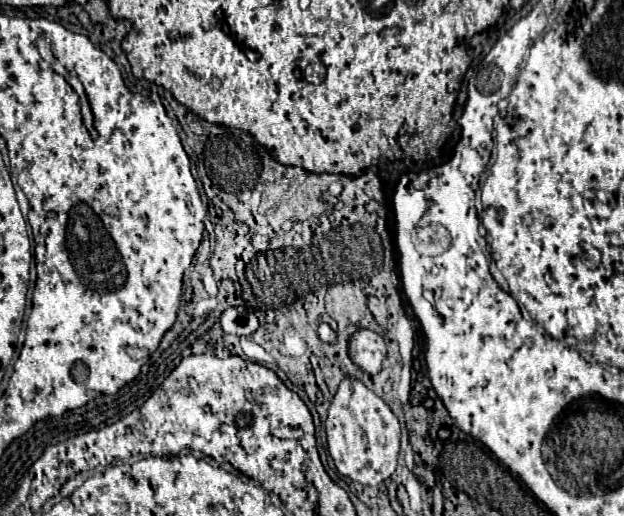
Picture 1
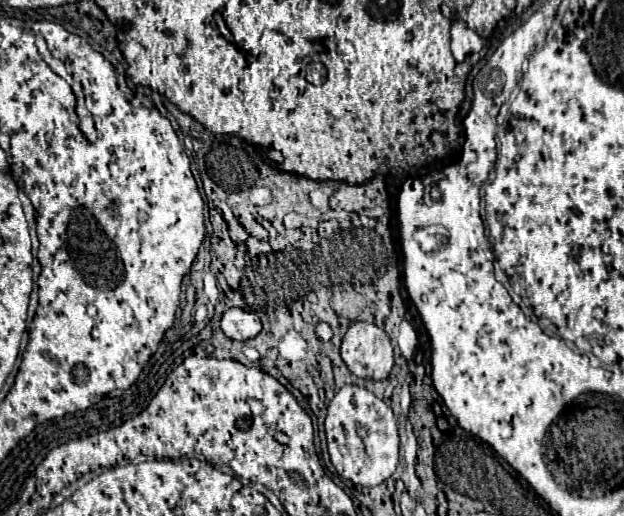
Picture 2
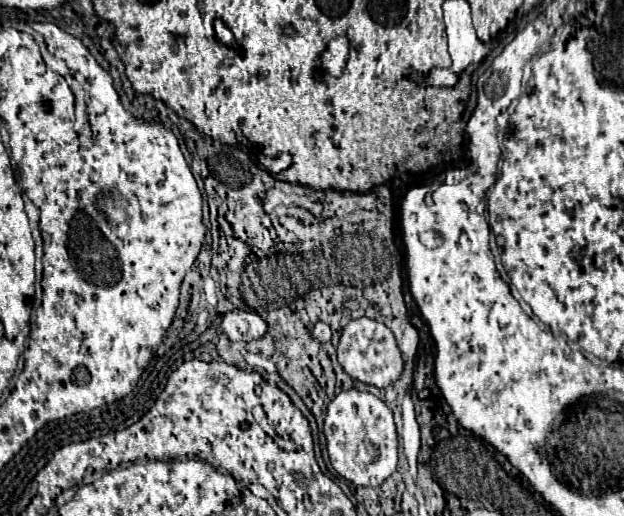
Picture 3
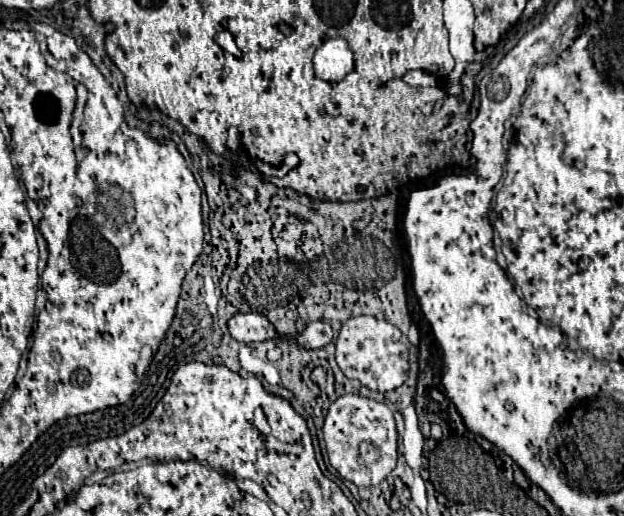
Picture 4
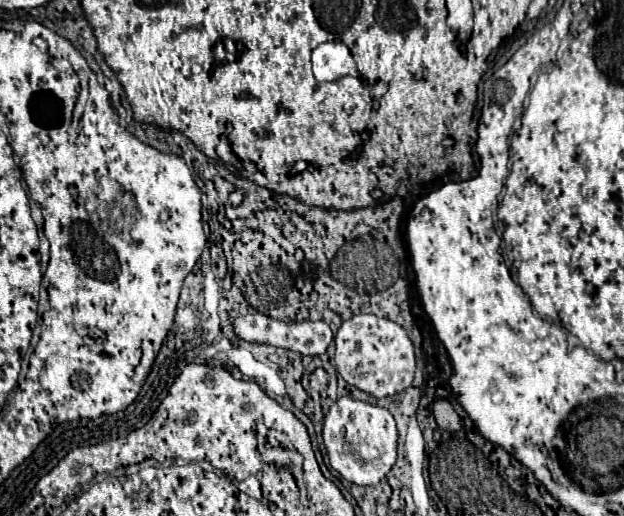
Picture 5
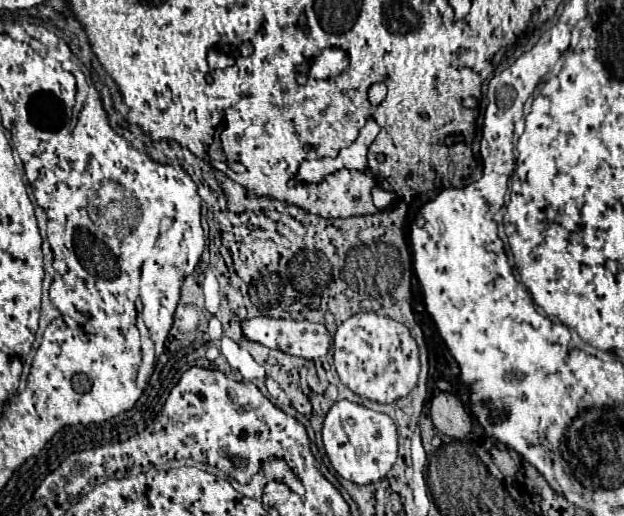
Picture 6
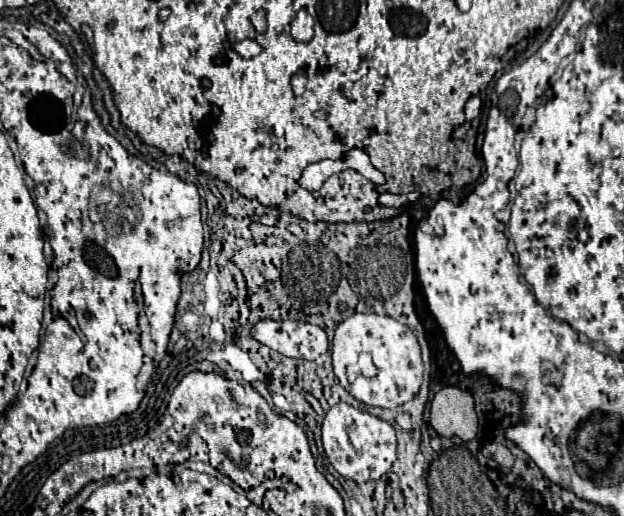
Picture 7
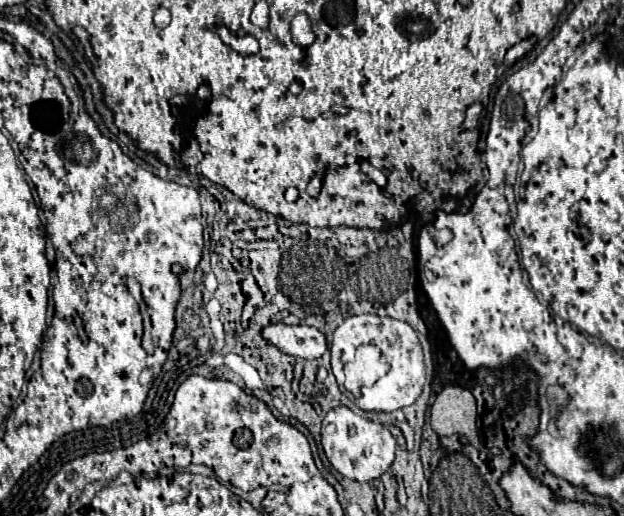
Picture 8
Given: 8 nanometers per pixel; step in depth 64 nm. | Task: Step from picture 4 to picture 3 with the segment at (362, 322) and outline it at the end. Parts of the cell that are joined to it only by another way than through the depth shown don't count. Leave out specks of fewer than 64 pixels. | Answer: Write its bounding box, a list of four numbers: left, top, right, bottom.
[338,318,404,388]

